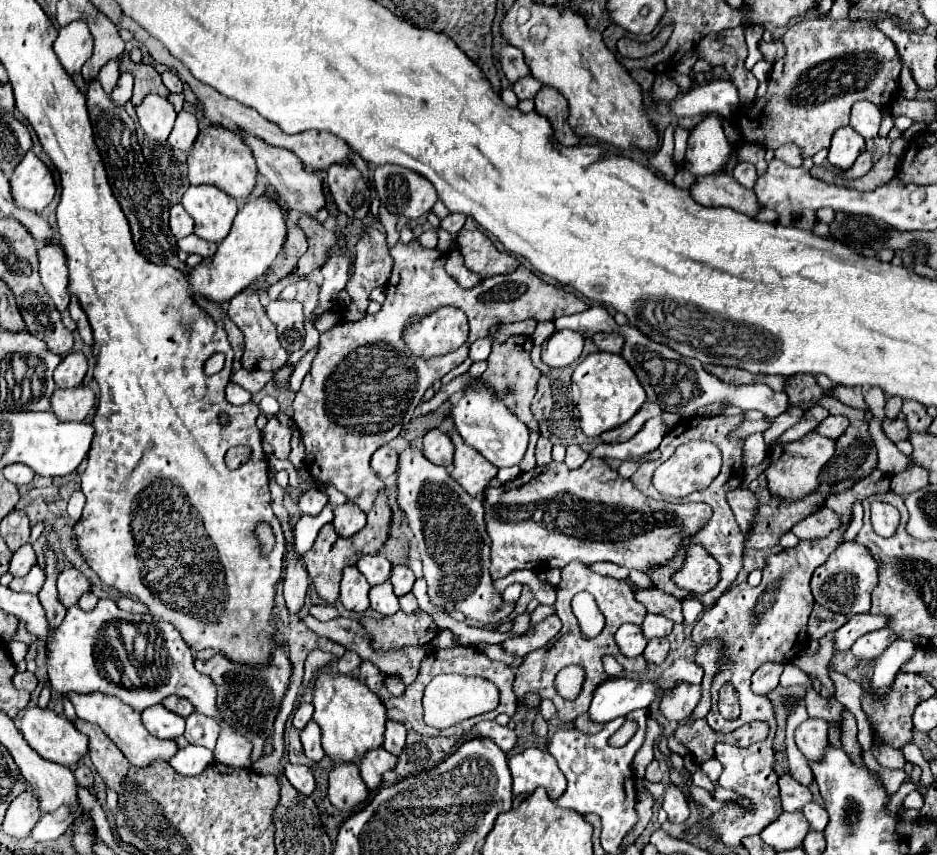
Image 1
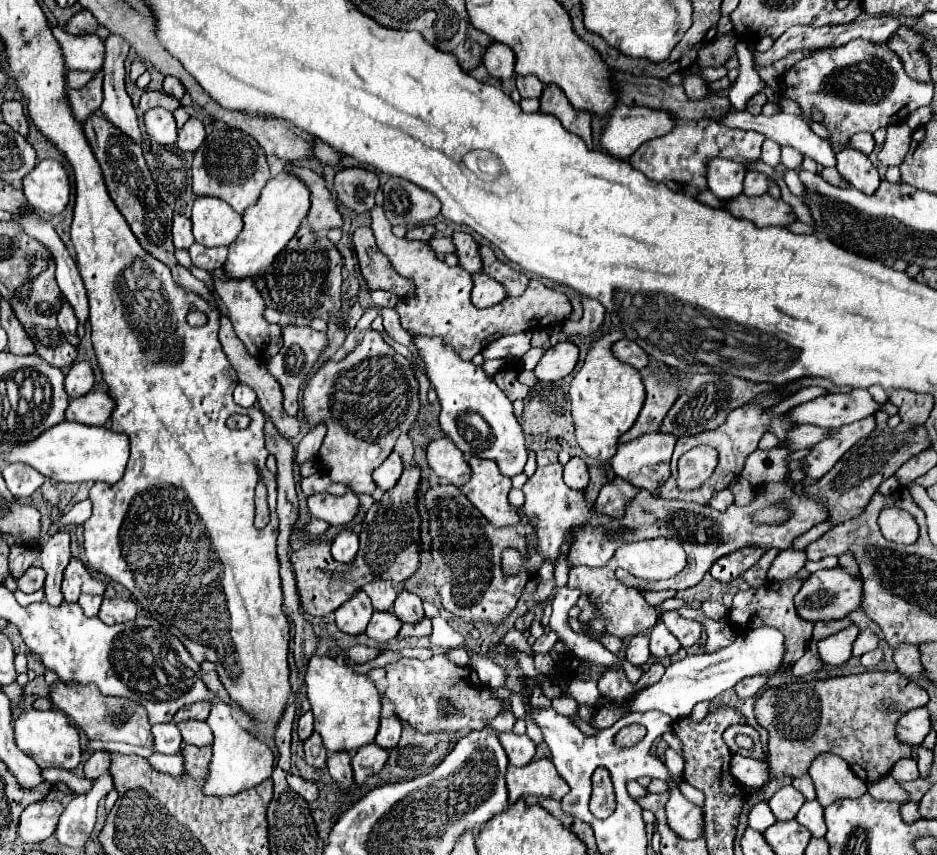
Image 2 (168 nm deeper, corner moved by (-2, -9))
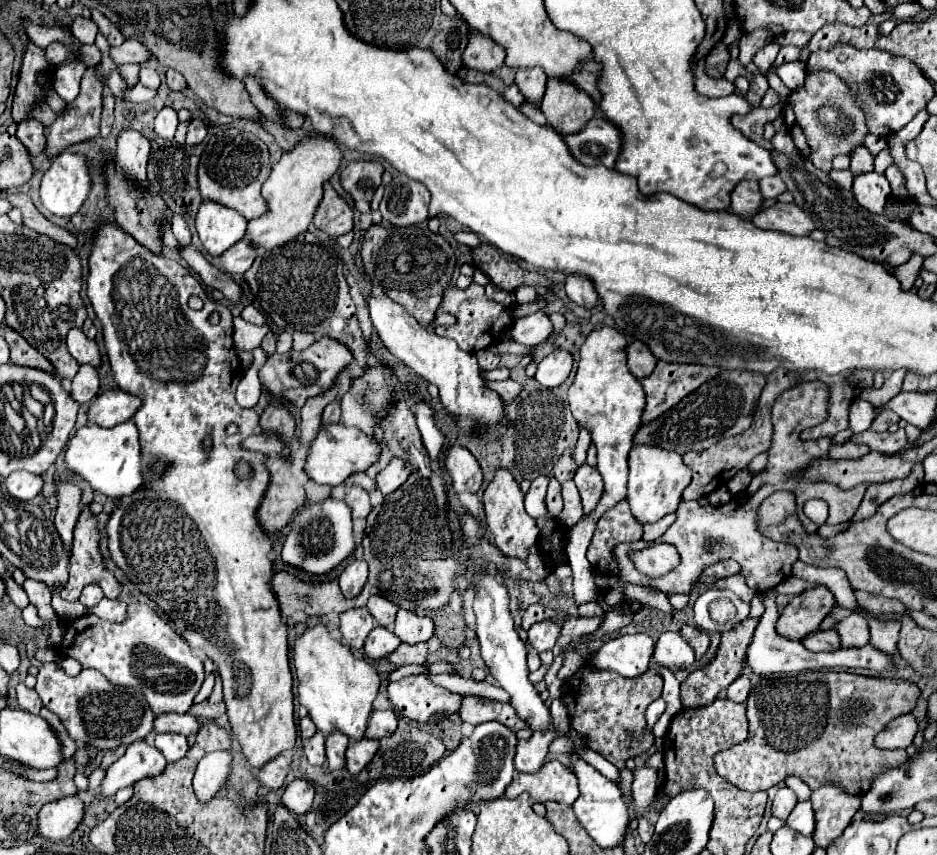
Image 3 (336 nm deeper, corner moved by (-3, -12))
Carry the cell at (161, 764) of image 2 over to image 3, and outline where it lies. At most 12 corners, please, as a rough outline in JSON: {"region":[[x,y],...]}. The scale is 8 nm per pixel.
{"region":[[150,741],[132,743],[106,769],[102,797],[136,779],[160,775],[164,755]]}

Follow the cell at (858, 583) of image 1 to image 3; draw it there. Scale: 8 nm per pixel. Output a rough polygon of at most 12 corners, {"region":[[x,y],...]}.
{"region":[[826,585],[796,595],[778,619],[780,635],[802,639],[836,607]]}

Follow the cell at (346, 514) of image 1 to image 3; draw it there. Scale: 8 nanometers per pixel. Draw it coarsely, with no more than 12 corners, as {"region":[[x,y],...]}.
{"region":[[352,559],[340,575],[340,589],[356,597],[368,577],[364,559]]}

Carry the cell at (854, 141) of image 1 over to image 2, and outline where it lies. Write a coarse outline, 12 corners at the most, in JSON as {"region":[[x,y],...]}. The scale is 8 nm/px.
{"region":[[859,150],[837,154],[839,174],[863,194],[875,194],[879,172]]}

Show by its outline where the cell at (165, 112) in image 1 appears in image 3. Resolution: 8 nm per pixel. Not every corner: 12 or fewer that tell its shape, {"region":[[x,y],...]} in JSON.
{"region":[[164,107],[154,119],[158,137],[172,141],[178,127],[178,115]]}

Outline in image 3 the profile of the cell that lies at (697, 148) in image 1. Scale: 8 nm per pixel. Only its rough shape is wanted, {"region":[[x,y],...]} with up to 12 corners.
{"region":[[740,181],[730,193],[732,211],[754,215],[762,203],[756,181]]}

